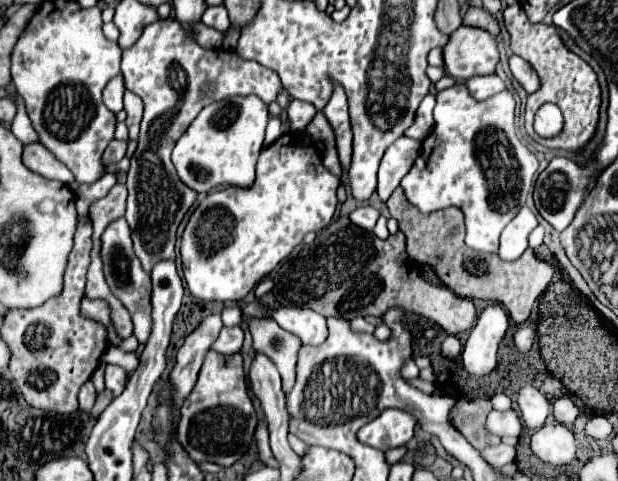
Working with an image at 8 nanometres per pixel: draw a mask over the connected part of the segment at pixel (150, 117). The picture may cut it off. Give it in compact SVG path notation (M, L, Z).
M173 18L157 20L143 30L137 44L123 52L121 74L125 78L125 88L137 94L145 104L139 146L127 174L129 198L125 220L131 228L135 256L141 260L143 270L151 272L157 260L175 258L177 226L197 198L197 194L179 180L171 164L171 150L179 136L195 116L215 100L255 94L271 104L281 90L281 80L277 80L277 74L269 68L237 56L235 50L207 50L193 40L185 40L181 24Z

